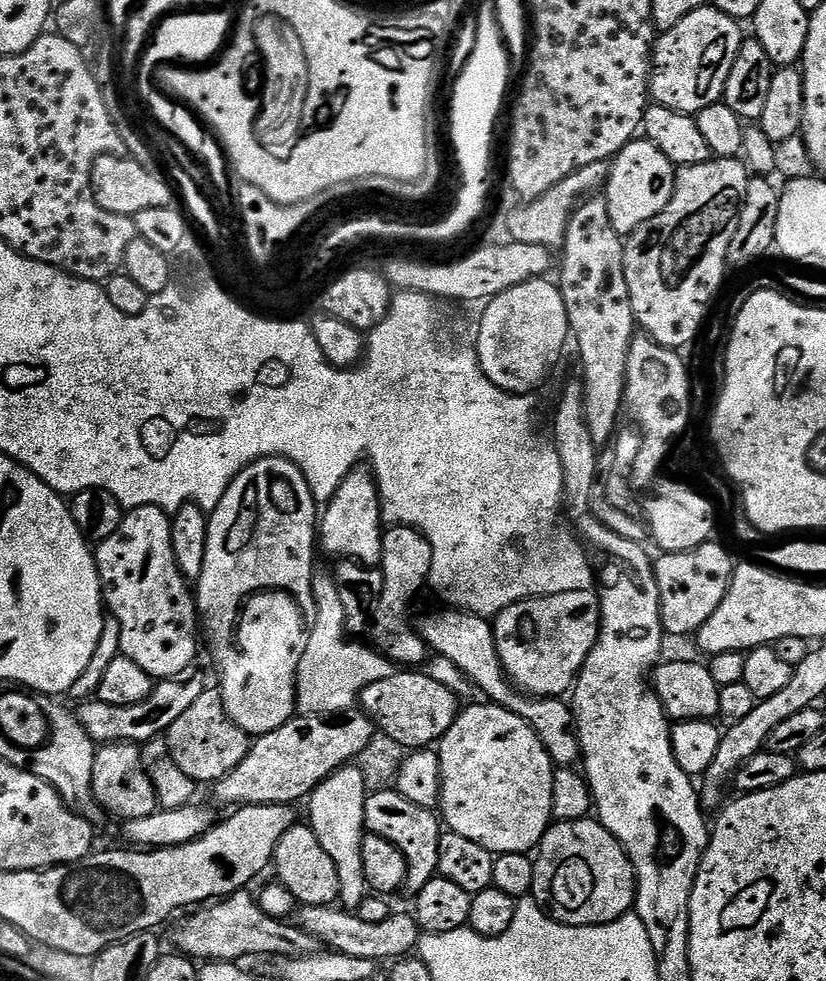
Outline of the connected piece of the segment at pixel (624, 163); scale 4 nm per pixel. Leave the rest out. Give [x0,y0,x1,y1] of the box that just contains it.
[602,138,677,237]

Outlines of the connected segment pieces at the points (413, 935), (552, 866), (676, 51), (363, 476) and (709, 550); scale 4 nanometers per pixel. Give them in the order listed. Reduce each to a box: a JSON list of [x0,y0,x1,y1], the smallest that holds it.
[[294,905,422,962],[530,819,636,924],[651,6,741,114],[318,470,382,566],[654,542,732,637]]

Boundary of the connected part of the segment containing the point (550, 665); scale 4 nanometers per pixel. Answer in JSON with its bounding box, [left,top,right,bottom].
[492,590,600,698]

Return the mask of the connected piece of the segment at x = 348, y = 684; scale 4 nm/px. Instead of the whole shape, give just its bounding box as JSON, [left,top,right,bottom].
[296,563,394,716]

